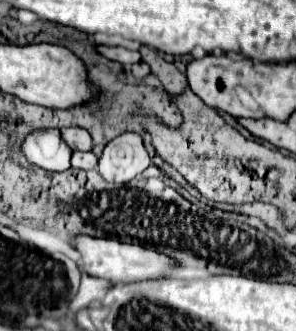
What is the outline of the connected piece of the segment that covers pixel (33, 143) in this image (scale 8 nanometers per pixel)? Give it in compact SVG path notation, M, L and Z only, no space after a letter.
M59 129L33 131L23 143L23 153L29 163L47 171L67 171L71 167L73 149L63 141Z

